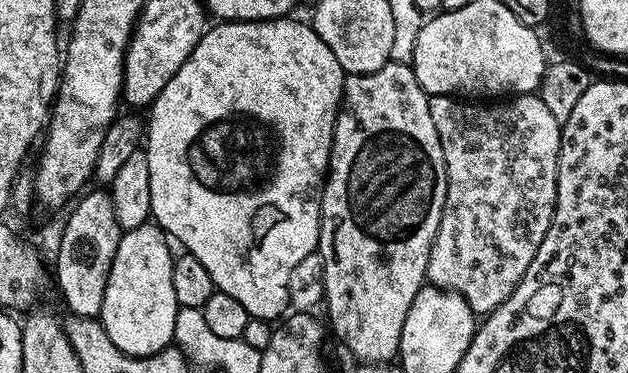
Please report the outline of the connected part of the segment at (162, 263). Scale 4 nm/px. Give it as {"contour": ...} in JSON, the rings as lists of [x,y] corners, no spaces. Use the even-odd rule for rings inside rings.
{"contour":[[[155,223],[121,232],[98,320],[110,343],[128,357],[152,357],[173,344],[178,306],[174,299],[174,252],[171,247],[168,234]]]}

